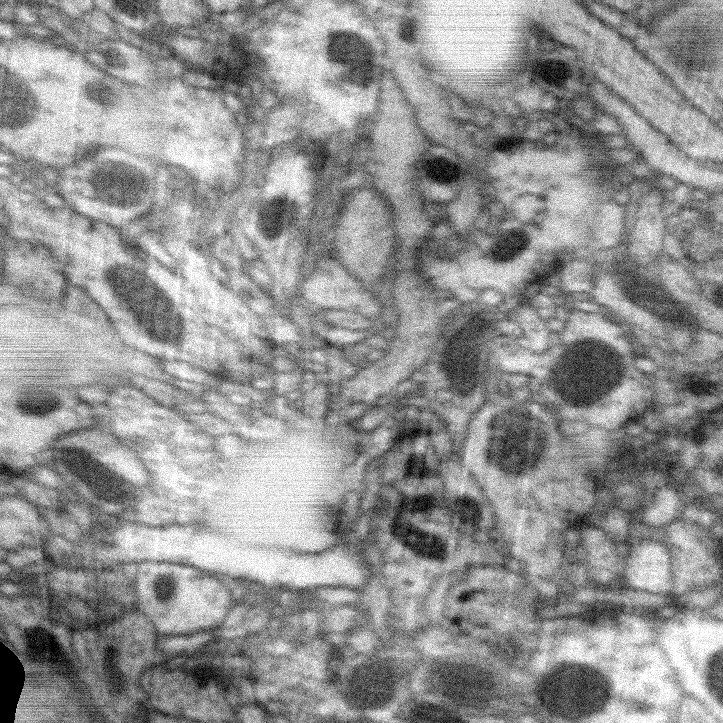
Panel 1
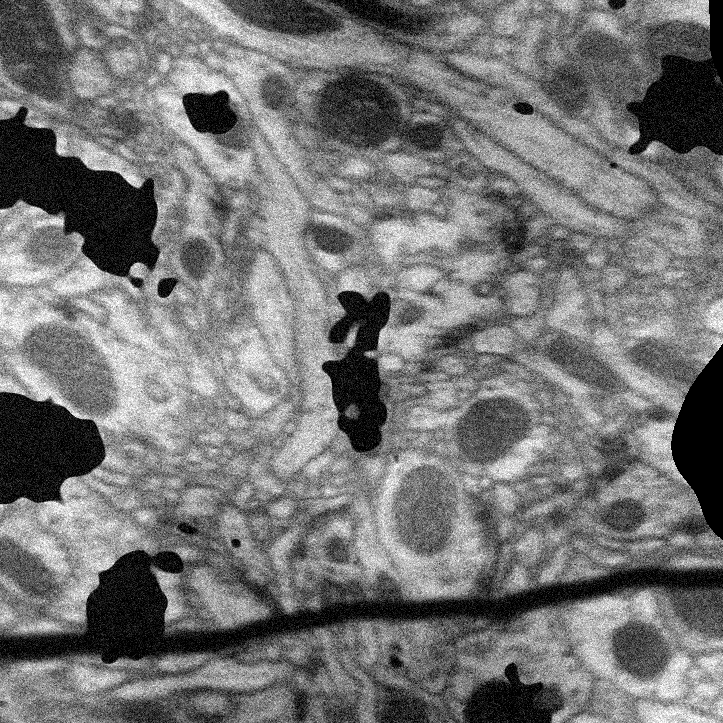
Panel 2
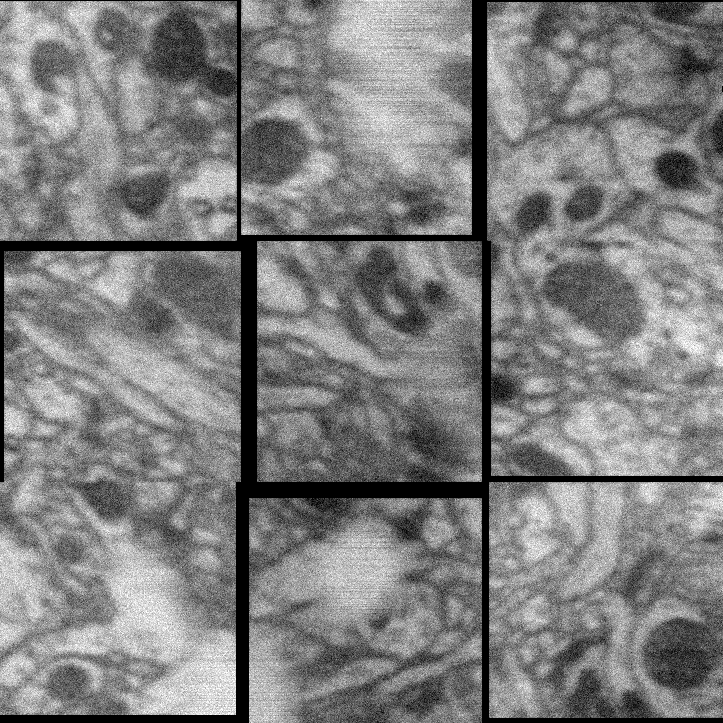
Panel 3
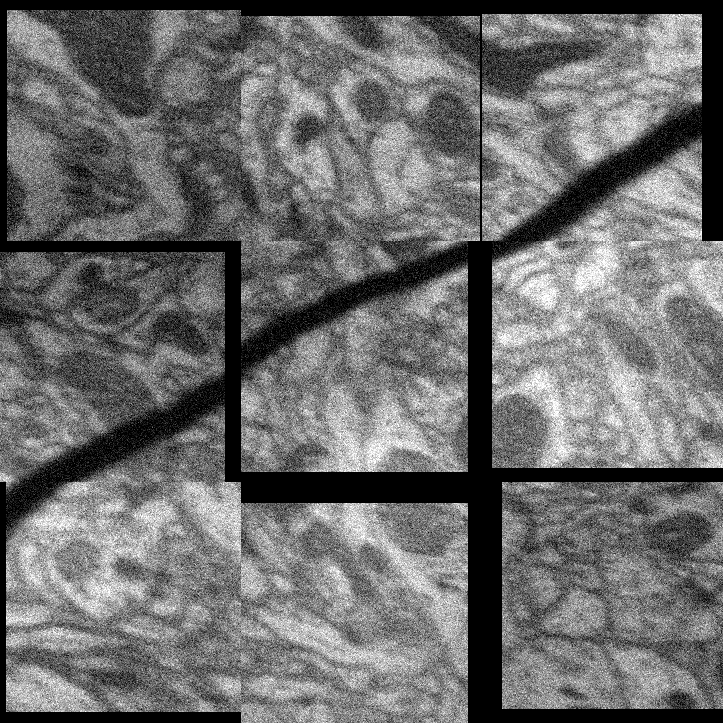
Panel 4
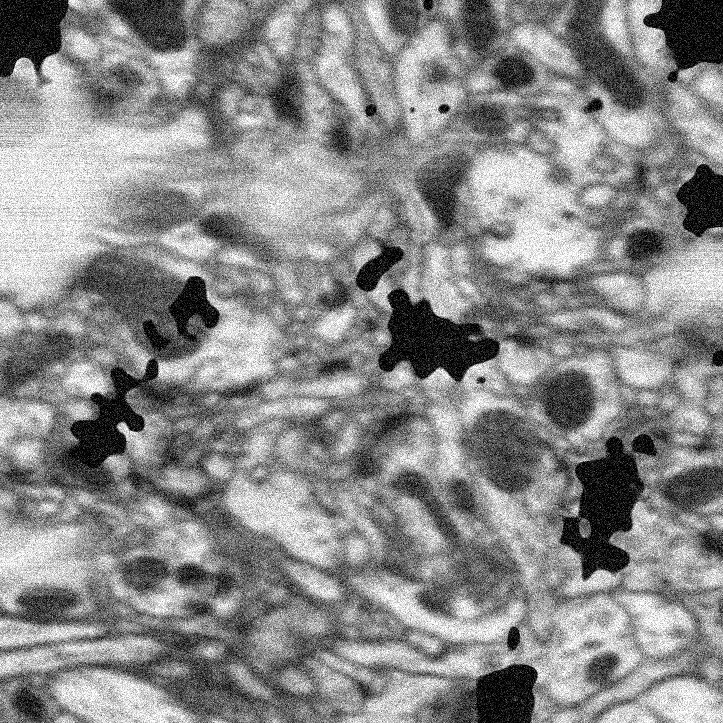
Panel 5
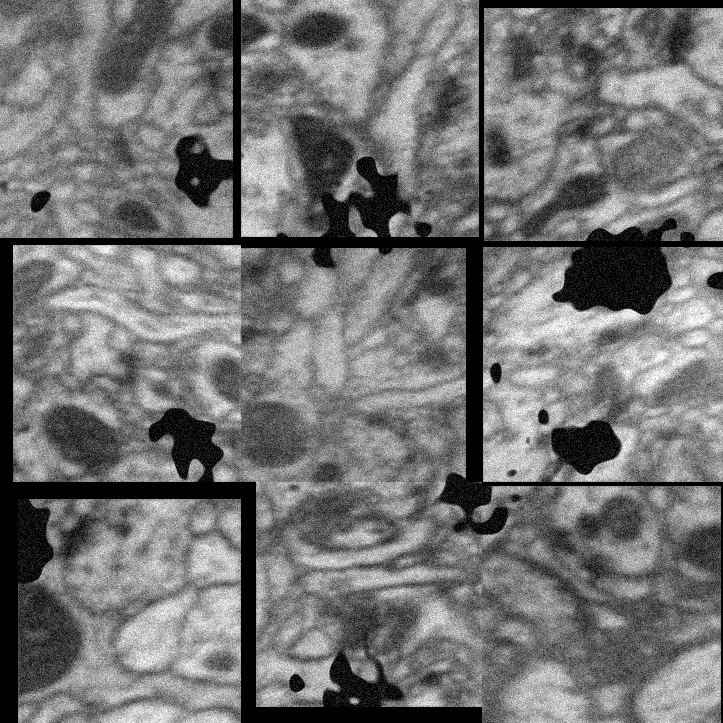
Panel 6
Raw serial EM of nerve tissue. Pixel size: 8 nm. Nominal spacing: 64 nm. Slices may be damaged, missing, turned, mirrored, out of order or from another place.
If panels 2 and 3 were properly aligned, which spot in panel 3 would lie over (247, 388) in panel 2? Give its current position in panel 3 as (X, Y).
(530, 538)

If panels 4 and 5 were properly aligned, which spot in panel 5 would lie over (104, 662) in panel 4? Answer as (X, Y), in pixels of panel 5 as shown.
(182, 663)

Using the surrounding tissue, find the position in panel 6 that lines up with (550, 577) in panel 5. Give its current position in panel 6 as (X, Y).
(262, 525)

